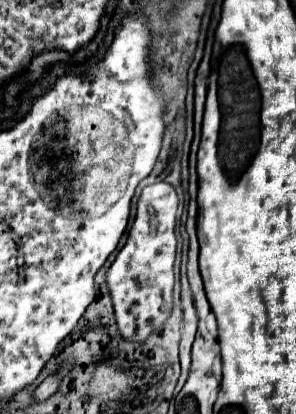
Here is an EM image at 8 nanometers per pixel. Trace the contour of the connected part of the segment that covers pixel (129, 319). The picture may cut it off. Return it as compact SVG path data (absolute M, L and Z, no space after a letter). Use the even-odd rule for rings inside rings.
M160 181L144 187L128 241L106 273L106 285L114 303L118 331L126 341L144 343L160 325L166 323L172 313L177 211L178 195L170 183Z

